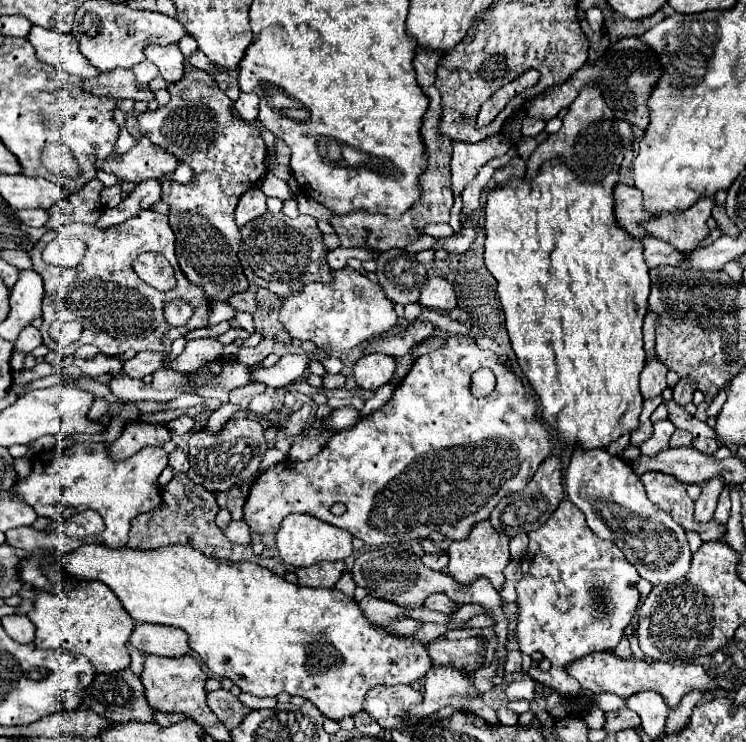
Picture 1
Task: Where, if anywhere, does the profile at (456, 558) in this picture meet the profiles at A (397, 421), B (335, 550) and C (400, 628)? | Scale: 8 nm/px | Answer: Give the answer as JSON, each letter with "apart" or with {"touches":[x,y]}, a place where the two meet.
{"A":{"touches":[469,533]},"B":"apart","C":"apart"}

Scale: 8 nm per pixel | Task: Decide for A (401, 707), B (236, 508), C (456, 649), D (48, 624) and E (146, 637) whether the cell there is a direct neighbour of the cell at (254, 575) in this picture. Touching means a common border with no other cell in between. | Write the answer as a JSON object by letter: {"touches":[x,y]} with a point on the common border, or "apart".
{"A":{"touches":[380,684]},"B":"apart","C":{"touches":[428,655]},"D":{"touches":[111,590]},"E":{"touches":[170,625]}}

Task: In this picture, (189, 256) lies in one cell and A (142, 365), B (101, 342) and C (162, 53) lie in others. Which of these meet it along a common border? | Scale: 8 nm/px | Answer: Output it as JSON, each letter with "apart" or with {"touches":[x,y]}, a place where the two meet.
{"A":"apart","B":{"touches":[180,266]},"C":{"touches":[176,81]}}

